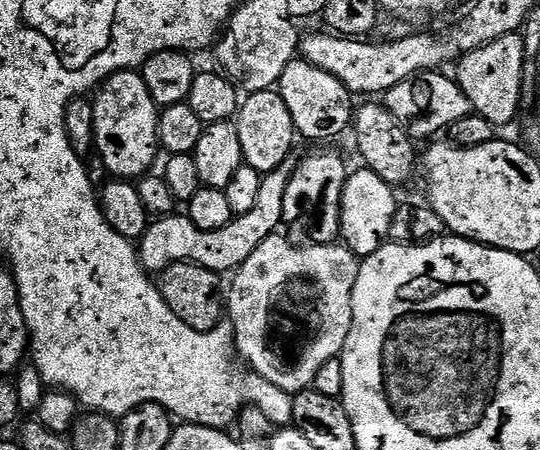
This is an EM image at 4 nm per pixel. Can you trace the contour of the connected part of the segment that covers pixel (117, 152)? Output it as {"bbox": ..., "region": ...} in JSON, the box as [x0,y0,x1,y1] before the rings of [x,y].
{"bbox":[94,70,160,181],"region":[[[137,70],[117,71],[97,88],[94,105],[94,145],[96,155],[103,159],[115,180],[137,181],[151,170],[154,158],[160,155],[158,116],[160,108],[154,103],[141,74]]]}

